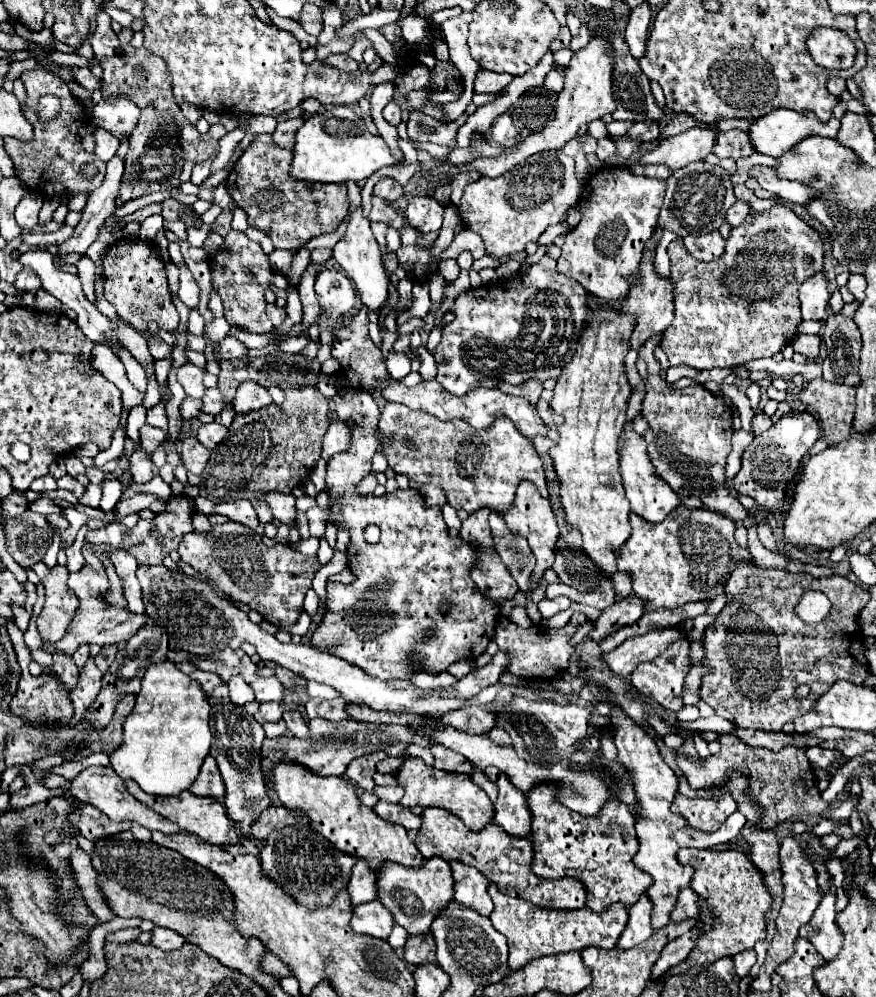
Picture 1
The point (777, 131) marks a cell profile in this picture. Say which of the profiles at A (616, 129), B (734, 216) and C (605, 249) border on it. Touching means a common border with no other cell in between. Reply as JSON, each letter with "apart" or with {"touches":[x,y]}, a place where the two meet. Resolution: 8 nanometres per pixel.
{"A":"apart","B":"apart","C":"apart"}

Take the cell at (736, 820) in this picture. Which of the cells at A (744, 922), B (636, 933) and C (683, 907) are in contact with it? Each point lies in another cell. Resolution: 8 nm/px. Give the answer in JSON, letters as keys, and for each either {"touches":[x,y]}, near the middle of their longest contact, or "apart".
{"A":{"touches":[689,864]},"B":{"touches":[652,910]},"C":{"touches":[678,894]}}

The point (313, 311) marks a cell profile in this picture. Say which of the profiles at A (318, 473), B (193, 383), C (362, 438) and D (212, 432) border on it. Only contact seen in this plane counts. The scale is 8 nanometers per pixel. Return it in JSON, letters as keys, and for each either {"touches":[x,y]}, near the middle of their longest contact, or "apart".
{"A":"apart","B":"apart","C":"apart","D":"apart"}

